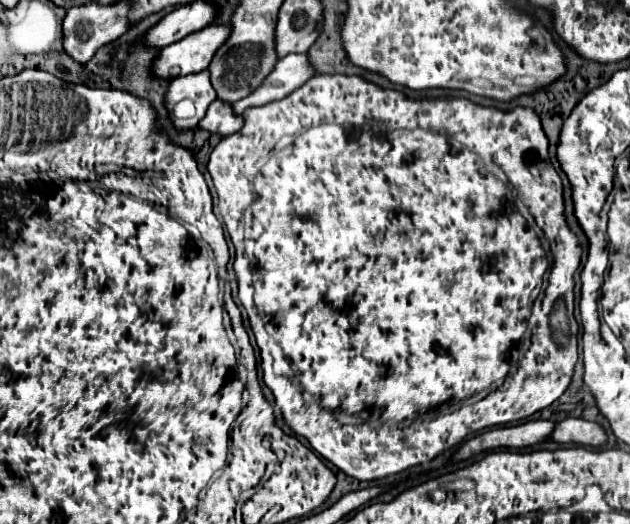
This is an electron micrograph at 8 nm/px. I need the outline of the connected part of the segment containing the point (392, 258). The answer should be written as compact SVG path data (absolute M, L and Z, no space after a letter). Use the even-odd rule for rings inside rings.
M316 75L316 77L308 79L302 87L298 87L294 93L290 93L288 97L284 97L280 101L272 101L272 103L256 107L256 109L248 109L242 117L244 117L244 127L238 133L224 137L210 153L208 171L210 171L214 185L216 185L216 191L218 191L220 215L226 223L226 230L235 247L233 267L238 283L238 295L242 299L242 305L248 311L250 327L256 337L256 345L260 349L263 382L274 393L276 405L280 407L284 421L290 425L290 429L296 435L308 439L310 445L314 447L314 451L318 451L324 459L328 459L340 471L344 471L346 475L350 475L358 481L376 481L376 479L384 479L388 475L396 475L408 467L430 463L442 451L458 447L468 435L474 435L482 429L500 427L500 425L506 425L512 421L522 421L522 419L534 415L536 411L552 405L568 389L568 385L572 381L574 365L578 359L576 333L578 333L579 325L574 319L574 293L572 293L572 289L574 289L574 273L580 267L582 247L580 247L576 235L566 225L564 201L562 201L562 179L548 159L548 139L546 139L542 125L540 125L540 119L534 115L534 111L524 109L524 107L516 107L512 111L500 111L494 107L474 105L468 99L454 99L454 97L412 101L412 99L406 99L400 91L382 89L382 87L366 83L364 79L354 77L354 75ZM344 115L346 117L352 115L352 119L362 119L362 125L358 125L358 127L338 125L336 119L340 119ZM412 119L418 119L418 127L406 129ZM438 131L444 131L444 133L466 131L468 143L460 145L456 141L450 141L446 135L440 135ZM286 135L296 137L296 145L276 149L278 141ZM480 155L488 155L504 171L504 175L508 177L508 183L516 191L518 199L528 207L536 225L544 231L546 239L550 241L552 269L546 277L548 285L546 285L544 293L548 293L548 297L552 297L552 301L556 301L556 297L564 297L564 305L570 313L570 335L568 335L568 343L562 347L552 341L550 325L536 325L532 329L532 343L528 347L528 353L522 351L522 335L526 333L526 327L528 327L530 309L532 309L534 299L542 291L542 277L548 271L550 261L548 261L534 229L526 223L524 217L520 217L516 211L510 211L510 207L512 207L510 189L498 177L494 177L492 173L488 173L484 169Z

